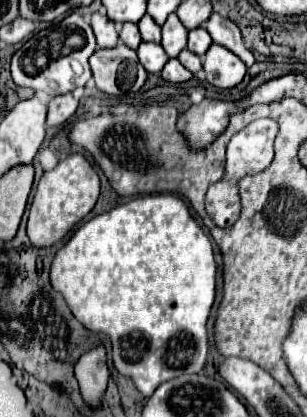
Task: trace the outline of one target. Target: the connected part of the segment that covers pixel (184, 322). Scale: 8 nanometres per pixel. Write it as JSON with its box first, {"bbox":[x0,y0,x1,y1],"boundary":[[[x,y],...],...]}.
{"bbox":[50,195,216,396],"boundary":[[[140,195],[84,222],[54,256],[50,284],[62,294],[74,318],[86,330],[110,338],[114,368],[132,378],[144,396],[178,374],[204,370],[208,354],[206,322],[216,298],[216,262],[210,238],[176,195]]]}

